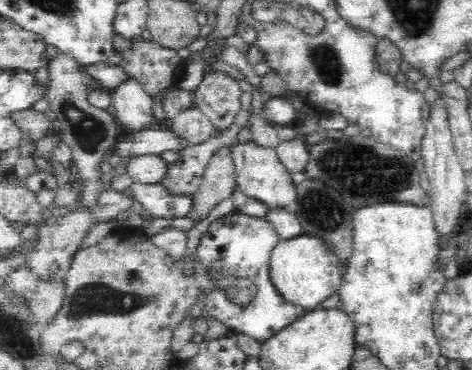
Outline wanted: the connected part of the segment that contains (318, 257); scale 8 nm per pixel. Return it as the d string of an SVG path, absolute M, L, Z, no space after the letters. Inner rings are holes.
M297 236L280 240L272 250L270 279L285 302L305 310L313 310L334 292L338 292L342 283L343 266L333 250L329 250L319 238Z

